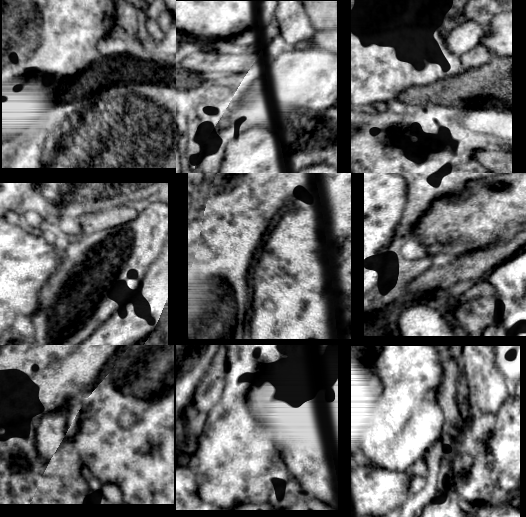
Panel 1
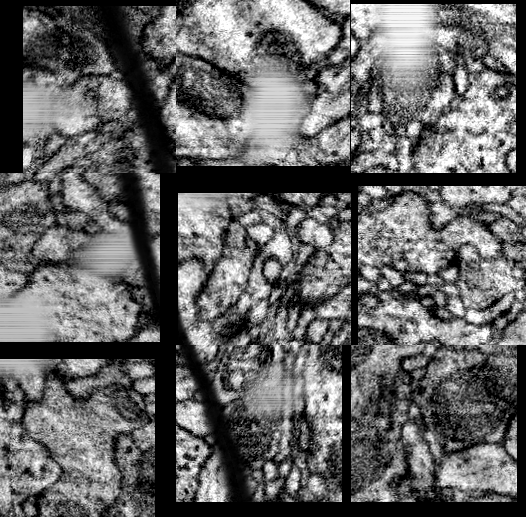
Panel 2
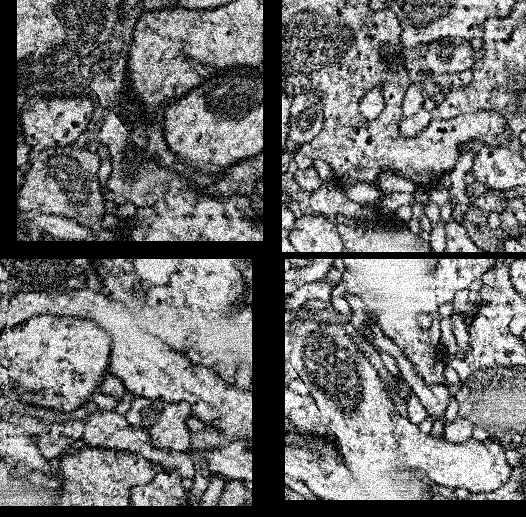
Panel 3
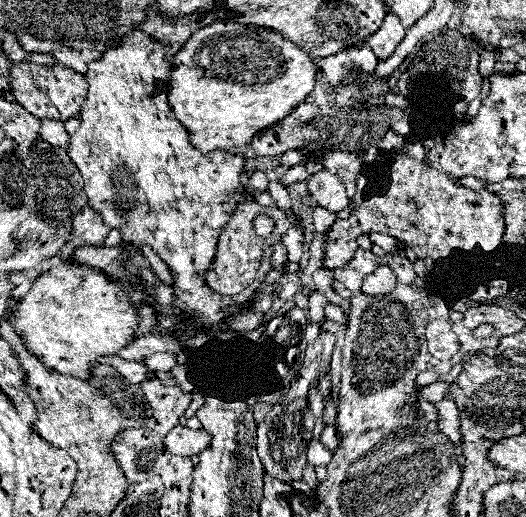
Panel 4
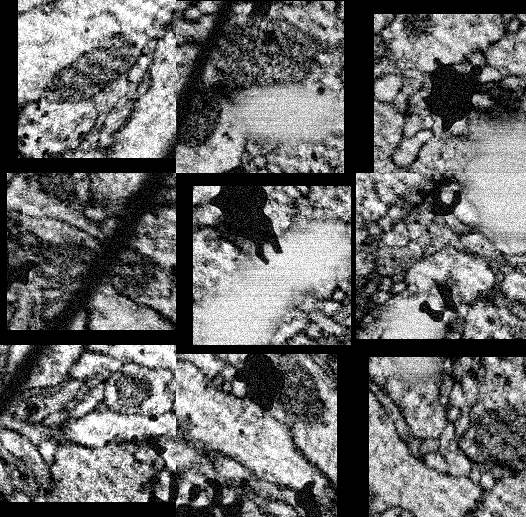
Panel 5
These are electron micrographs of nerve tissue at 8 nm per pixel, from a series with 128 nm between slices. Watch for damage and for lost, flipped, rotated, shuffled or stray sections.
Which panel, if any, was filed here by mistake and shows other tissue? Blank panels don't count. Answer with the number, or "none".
1

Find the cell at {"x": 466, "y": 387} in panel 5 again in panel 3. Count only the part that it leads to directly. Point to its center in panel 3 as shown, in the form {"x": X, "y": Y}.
{"x": 463, "y": 339}

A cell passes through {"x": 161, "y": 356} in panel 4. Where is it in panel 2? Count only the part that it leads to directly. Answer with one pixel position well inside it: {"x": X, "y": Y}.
{"x": 134, "y": 371}

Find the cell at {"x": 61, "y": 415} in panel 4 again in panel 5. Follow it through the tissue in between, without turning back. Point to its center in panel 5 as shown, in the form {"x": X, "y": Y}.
{"x": 90, "y": 489}

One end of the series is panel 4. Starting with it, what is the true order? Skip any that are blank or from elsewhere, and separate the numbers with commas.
4, 2, 3, 5

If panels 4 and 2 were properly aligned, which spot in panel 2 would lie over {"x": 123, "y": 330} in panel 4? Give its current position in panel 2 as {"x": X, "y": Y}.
{"x": 129, "y": 311}

